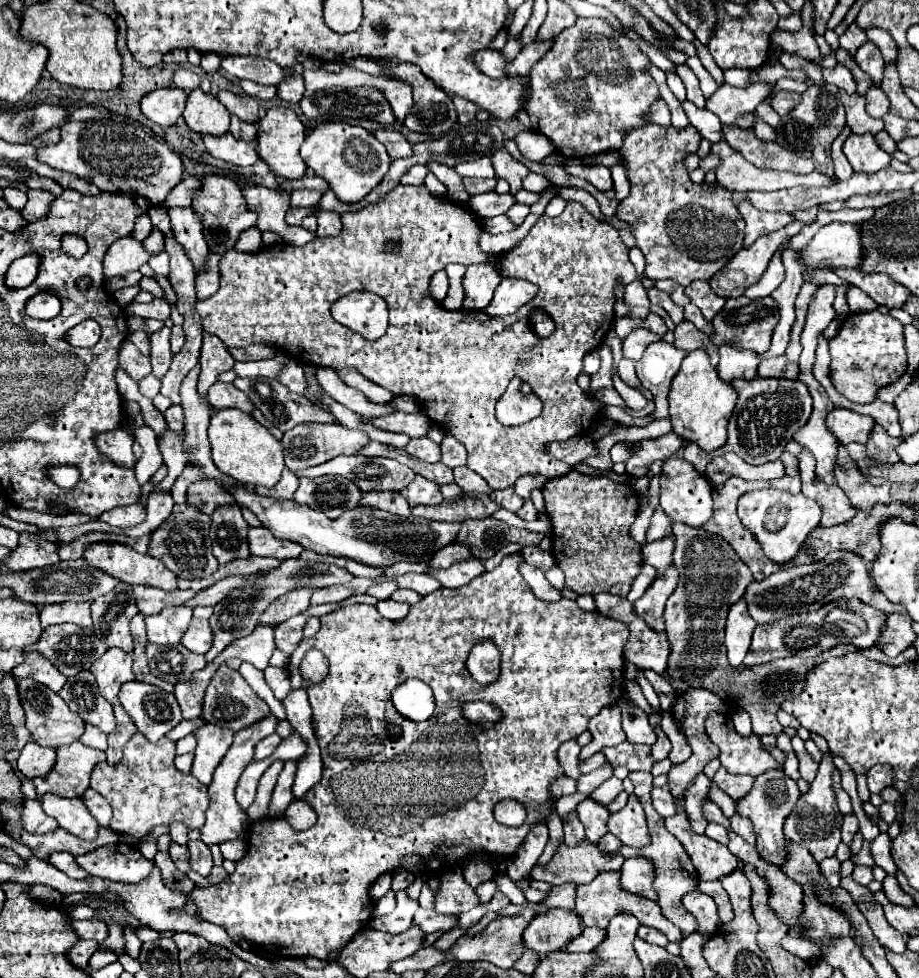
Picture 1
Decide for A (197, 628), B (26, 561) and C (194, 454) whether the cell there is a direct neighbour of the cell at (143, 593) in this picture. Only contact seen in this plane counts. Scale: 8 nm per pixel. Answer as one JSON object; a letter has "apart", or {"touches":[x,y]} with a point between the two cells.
{"A":"apart","B":"apart","C":"apart"}

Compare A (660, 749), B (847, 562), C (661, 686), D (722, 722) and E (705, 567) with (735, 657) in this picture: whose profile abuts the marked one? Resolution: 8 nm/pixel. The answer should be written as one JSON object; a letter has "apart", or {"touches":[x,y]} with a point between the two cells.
{"A":"apart","B":{"touches":[749,612]},"C":"apart","D":"apart","E":{"touches":[724,637]}}

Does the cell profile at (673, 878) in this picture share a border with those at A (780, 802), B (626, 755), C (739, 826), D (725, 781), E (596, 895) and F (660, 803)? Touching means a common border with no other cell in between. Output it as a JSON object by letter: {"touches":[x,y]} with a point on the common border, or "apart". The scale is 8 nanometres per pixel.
{"A":"apart","B":{"touches":[641,771]},"C":"apart","D":"apart","E":{"touches":[669,919]},"F":{"touches":[653,805]}}

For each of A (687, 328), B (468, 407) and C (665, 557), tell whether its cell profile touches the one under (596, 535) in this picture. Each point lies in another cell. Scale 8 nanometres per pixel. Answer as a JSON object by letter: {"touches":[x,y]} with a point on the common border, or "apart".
{"A":"apart","B":{"touches":[560,474]},"C":{"touches":[641,555]}}

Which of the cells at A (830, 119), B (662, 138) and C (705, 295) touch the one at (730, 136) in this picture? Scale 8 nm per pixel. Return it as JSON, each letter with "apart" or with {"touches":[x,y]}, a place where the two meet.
{"A":{"touches":[796,153]},"B":"apart","C":"apart"}

